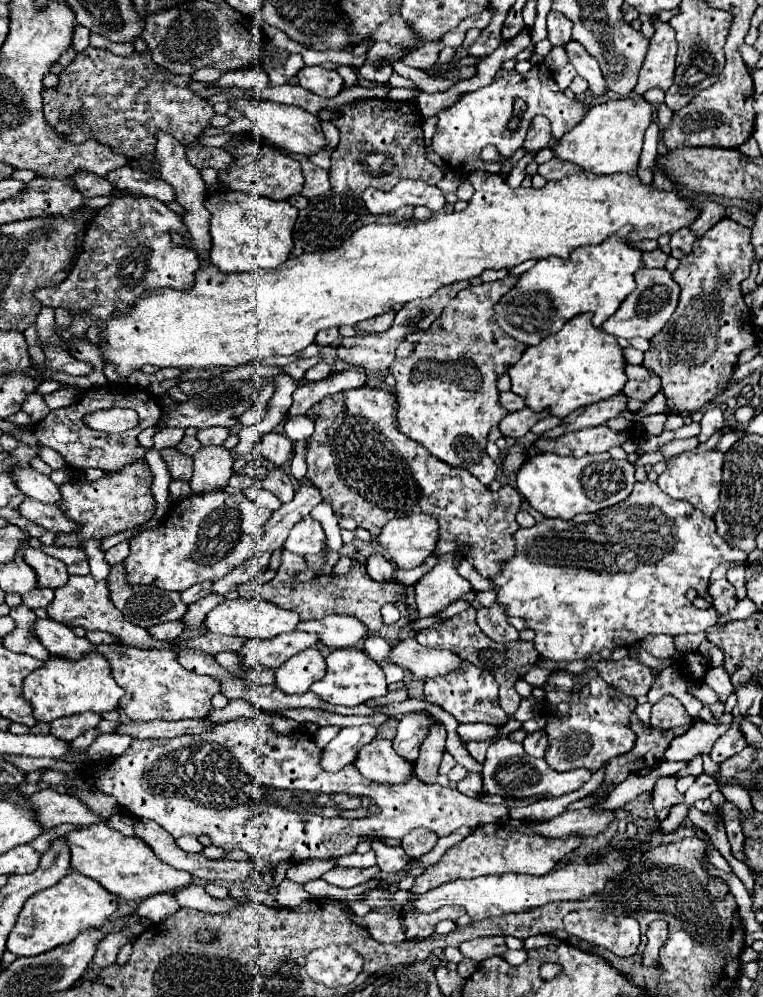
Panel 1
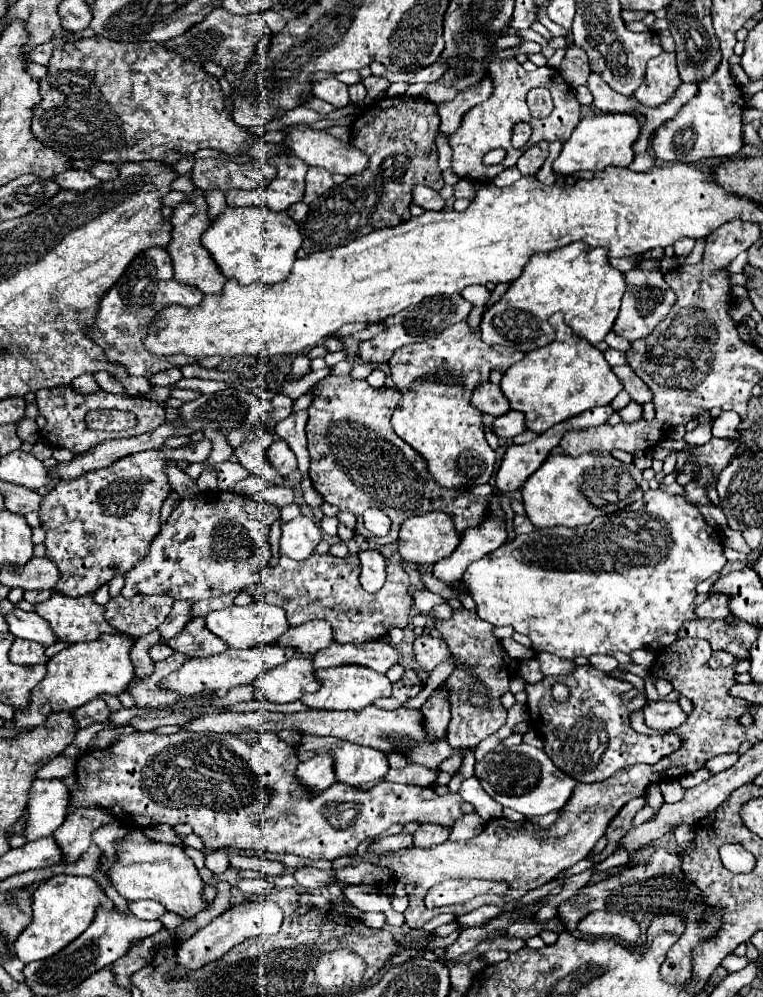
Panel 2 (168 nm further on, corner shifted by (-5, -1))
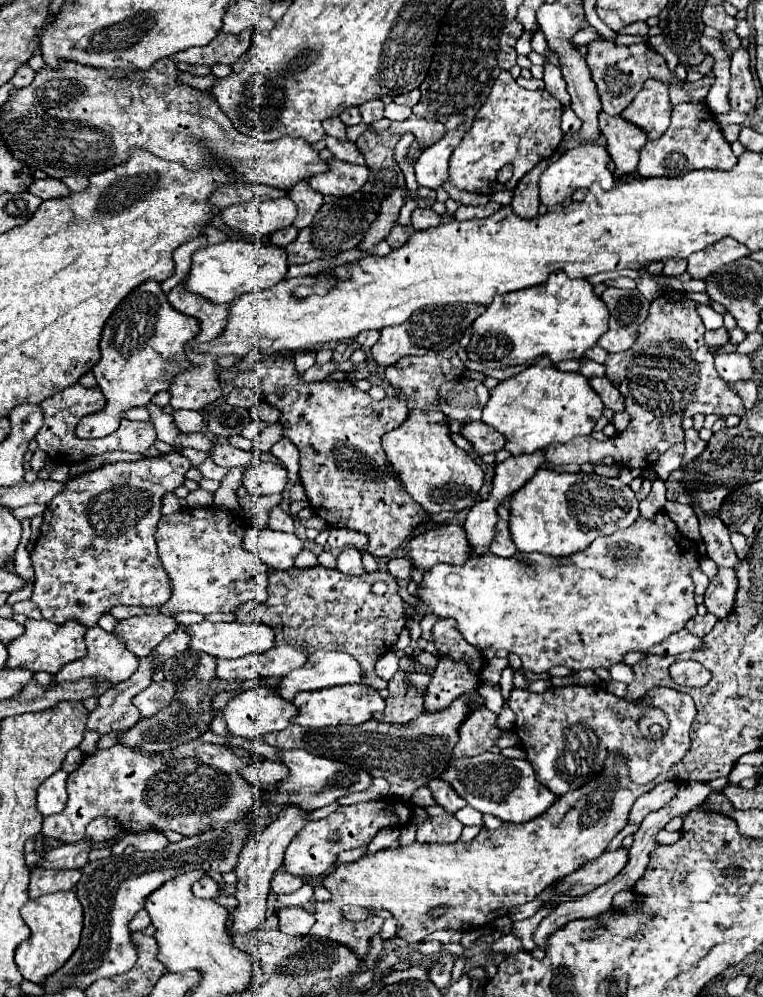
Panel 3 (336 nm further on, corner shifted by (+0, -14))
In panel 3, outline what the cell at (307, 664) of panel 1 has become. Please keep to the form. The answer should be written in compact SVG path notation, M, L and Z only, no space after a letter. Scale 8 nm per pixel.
M270 686L254 688L254 690L244 690L238 692L228 704L222 708L222 716L228 724L230 734L242 736L248 740L260 740L268 732L278 732L284 730L290 724L290 718L296 714L296 706L292 700L280 698L280 692Z

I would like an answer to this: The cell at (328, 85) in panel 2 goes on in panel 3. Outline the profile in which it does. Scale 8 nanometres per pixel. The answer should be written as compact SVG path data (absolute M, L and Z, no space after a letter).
M338 116L336 118L326 118L322 122L322 126L324 126L326 134L330 134L334 138L346 138L346 126L344 126L344 122Z

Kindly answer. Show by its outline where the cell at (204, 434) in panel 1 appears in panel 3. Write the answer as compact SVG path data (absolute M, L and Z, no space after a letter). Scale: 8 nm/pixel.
M178 452L156 458L142 458L138 462L106 464L66 482L66 488L52 498L46 506L40 536L32 550L34 564L34 590L32 602L40 608L42 616L50 622L64 624L78 620L80 624L94 626L100 614L112 606L160 606L170 598L170 582L156 552L156 524L162 518L162 498L184 482L184 474L192 468L190 460Z

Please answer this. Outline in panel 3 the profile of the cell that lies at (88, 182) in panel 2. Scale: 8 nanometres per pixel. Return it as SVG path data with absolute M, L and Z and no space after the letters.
M46 178L46 180L34 180L28 188L28 192L40 196L42 200L52 200L52 198L64 198L68 194L72 194L68 190L68 186L64 186L60 180L54 178Z

